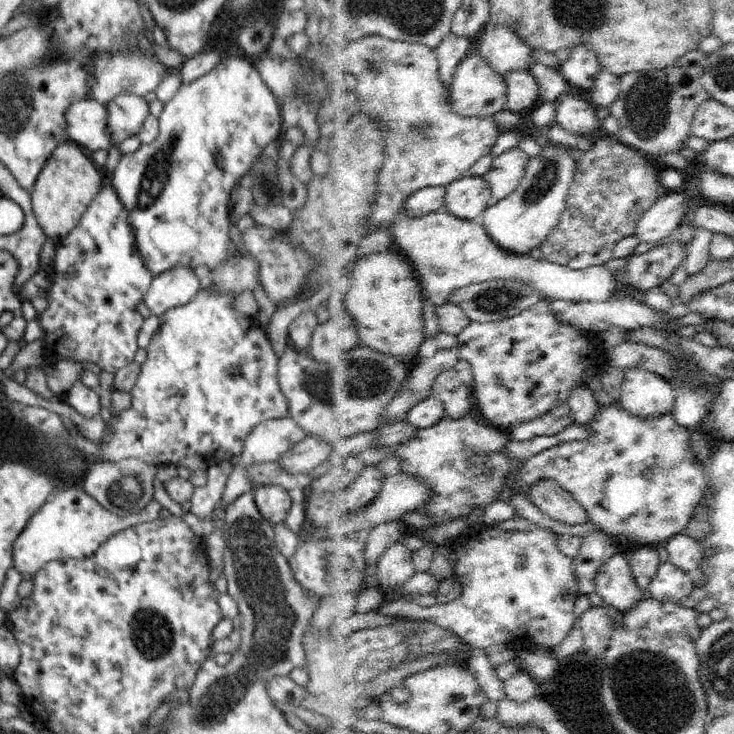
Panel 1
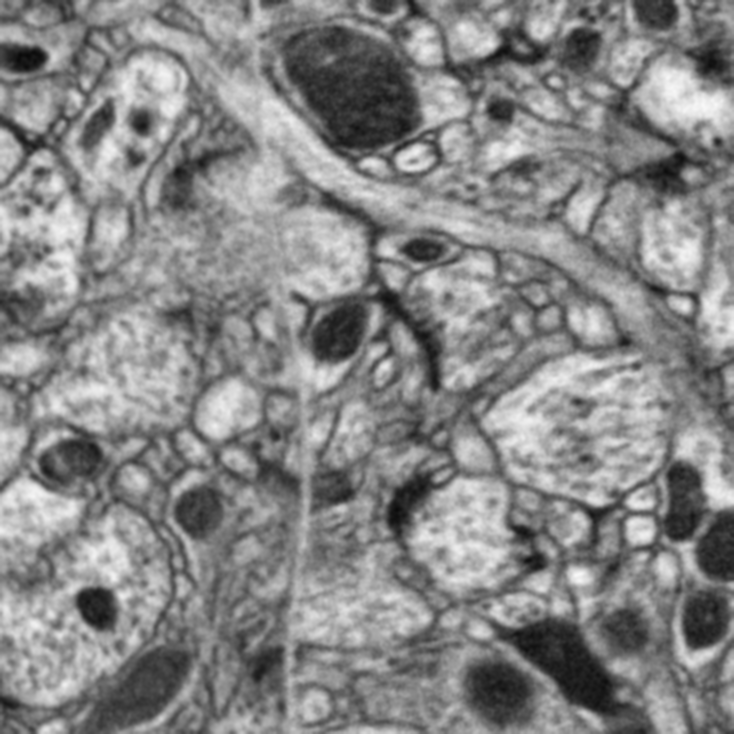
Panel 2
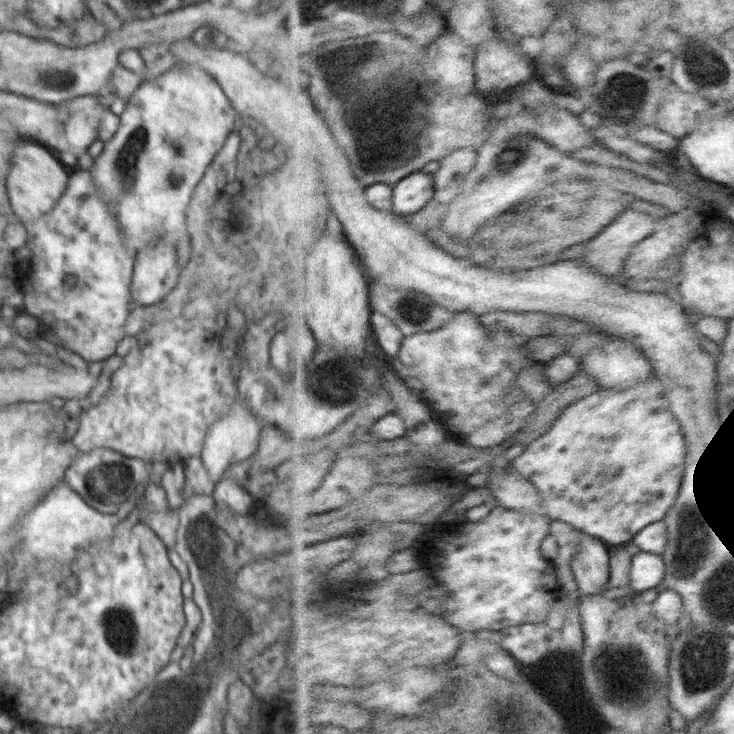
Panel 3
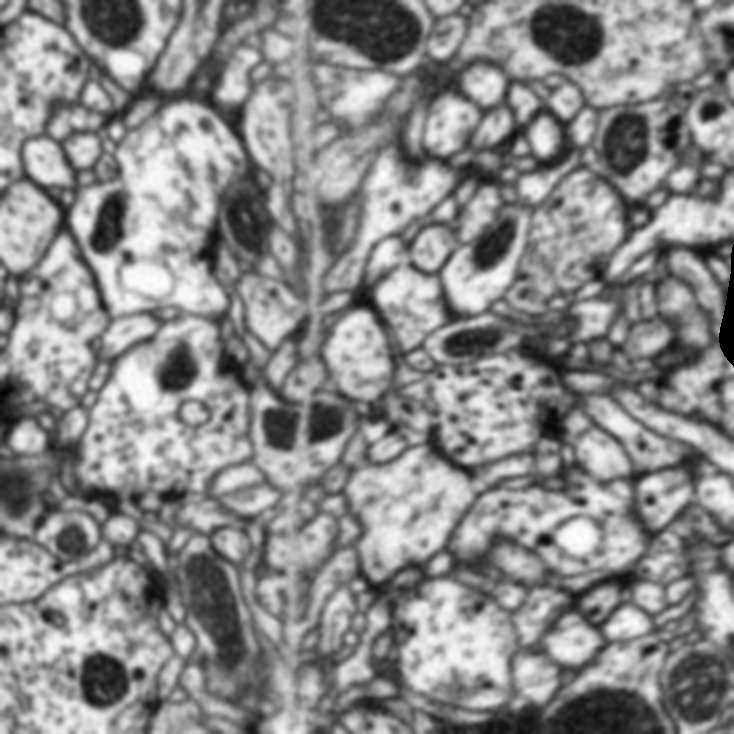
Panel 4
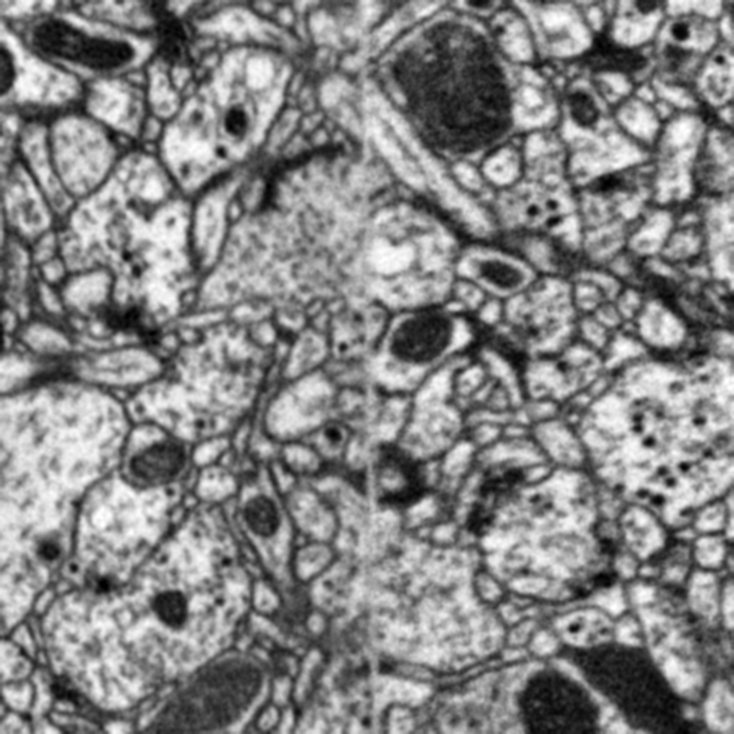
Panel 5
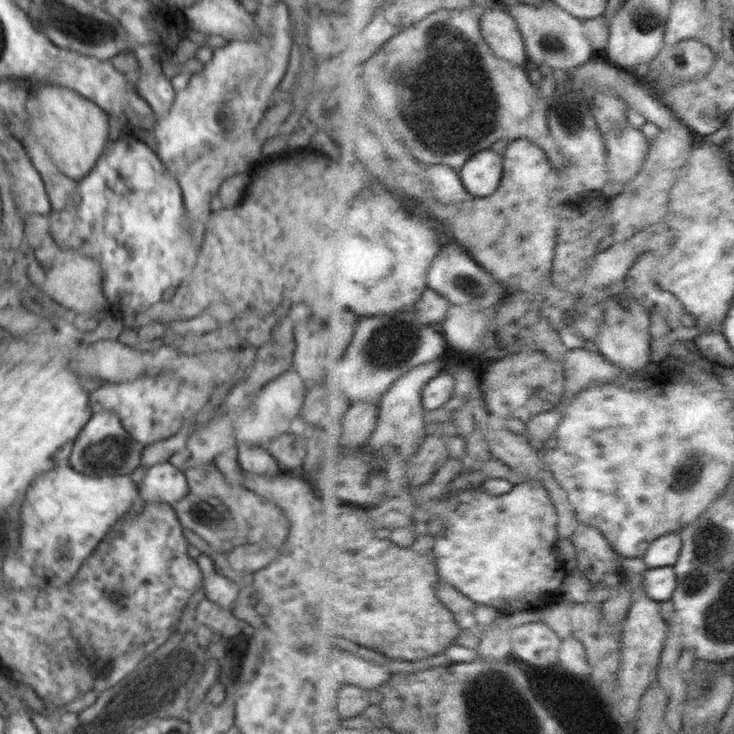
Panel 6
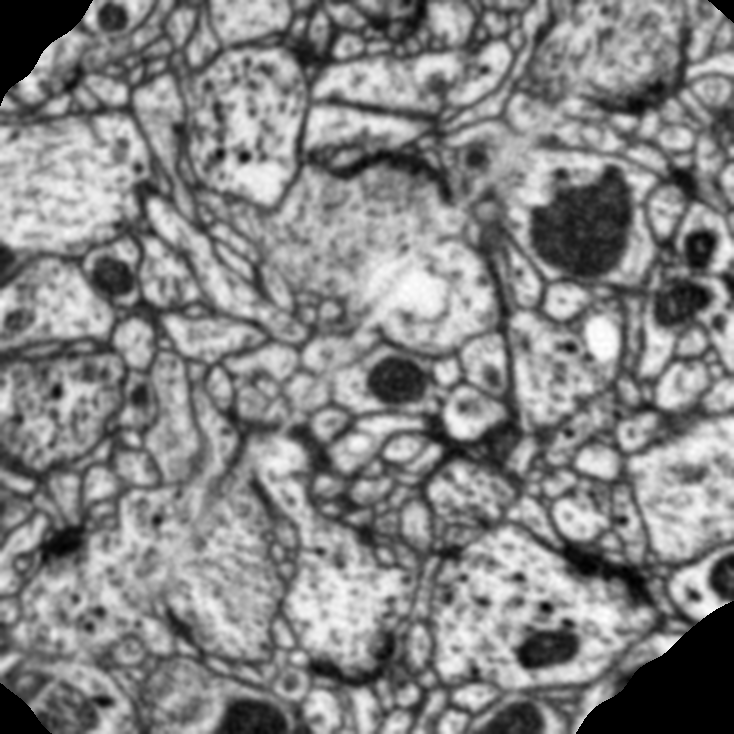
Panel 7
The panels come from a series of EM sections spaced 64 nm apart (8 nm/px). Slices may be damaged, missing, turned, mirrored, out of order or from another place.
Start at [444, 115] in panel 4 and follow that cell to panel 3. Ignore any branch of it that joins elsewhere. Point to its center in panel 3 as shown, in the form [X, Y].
[454, 66]

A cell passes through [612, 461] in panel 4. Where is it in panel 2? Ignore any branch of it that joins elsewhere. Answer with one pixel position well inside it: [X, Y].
[590, 320]

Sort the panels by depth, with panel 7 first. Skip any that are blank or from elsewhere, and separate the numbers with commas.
7, 6, 5, 2, 3, 1, 4

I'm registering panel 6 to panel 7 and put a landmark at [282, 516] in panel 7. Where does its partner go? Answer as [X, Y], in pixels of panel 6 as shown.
[383, 511]

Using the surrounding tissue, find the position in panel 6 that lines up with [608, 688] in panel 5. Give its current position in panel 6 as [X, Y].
[550, 703]

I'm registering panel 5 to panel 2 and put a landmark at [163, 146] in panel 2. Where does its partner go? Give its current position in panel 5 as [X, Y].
[261, 147]

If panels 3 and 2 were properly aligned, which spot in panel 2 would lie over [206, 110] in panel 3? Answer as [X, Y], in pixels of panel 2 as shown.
[172, 90]

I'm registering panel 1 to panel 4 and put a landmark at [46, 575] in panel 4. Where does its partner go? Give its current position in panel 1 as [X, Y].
[99, 529]

